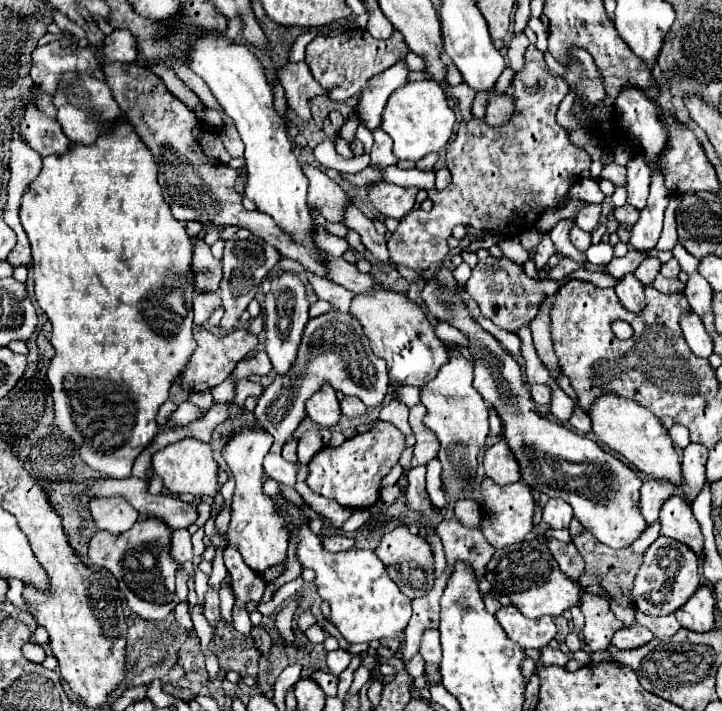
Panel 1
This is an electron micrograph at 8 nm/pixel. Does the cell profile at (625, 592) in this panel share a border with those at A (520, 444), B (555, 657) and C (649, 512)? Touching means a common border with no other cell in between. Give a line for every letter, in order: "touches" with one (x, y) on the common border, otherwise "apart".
A: touches (603, 542)
B: apart
C: apart

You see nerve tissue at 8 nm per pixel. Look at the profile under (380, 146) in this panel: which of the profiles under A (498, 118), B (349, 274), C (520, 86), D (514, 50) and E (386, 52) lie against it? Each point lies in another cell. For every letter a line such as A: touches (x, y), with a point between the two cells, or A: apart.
A: apart
B: apart
C: touches (382, 168)
D: apart
E: apart

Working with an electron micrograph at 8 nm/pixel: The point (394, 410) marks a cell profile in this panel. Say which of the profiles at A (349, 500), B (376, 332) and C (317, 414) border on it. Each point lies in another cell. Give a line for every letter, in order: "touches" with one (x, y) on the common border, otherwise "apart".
A: touches (392, 425)
B: apart
C: apart

